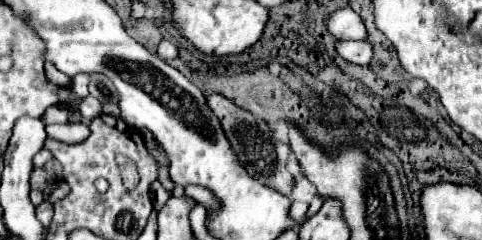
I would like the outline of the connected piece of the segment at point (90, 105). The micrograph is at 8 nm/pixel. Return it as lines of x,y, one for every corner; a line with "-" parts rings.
87,96
87,98
83,100
79,112
81,112
81,116
85,116
85,118
95,118
95,116
101,114
101,102
99,102
97,98
93,98
93,96

